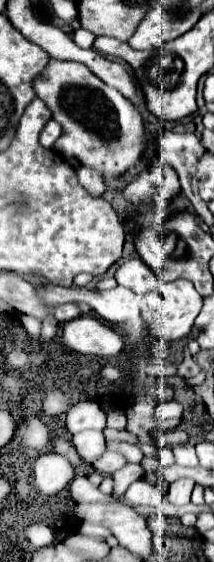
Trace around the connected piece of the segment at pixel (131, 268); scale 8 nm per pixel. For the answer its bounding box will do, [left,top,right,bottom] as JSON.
[115,257,159,293]

